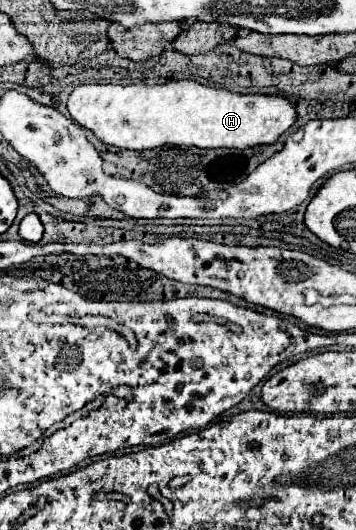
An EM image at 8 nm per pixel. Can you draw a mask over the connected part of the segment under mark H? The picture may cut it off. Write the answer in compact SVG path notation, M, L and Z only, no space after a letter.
M171 80L153 86L83 84L71 92L67 110L77 124L91 130L99 140L127 150L151 150L167 144L245 150L275 144L297 118L295 108L283 96L233 94L193 80Z

